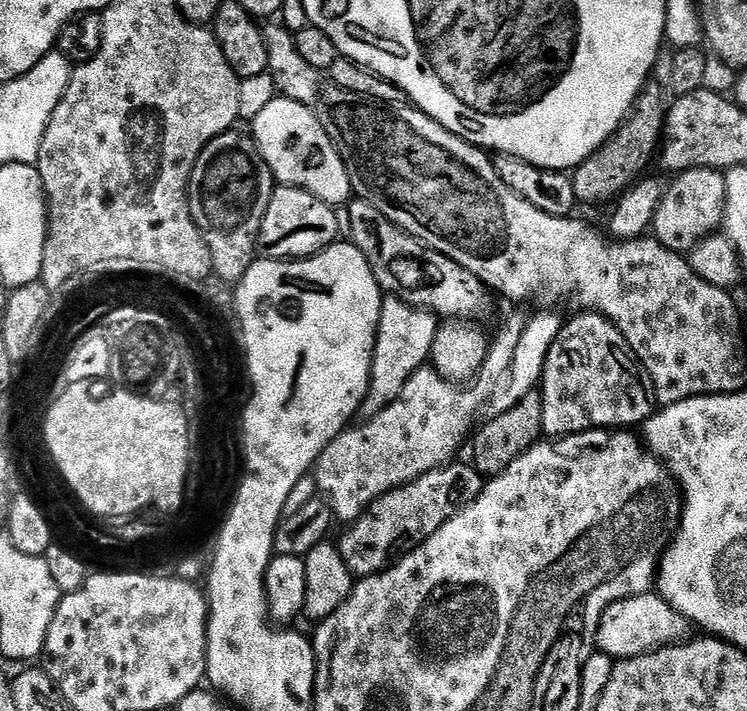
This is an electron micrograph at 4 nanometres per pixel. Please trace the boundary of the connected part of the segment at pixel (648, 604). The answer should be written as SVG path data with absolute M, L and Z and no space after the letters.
M655 591L641 596L631 596L610 605L600 619L594 634L595 647L611 656L613 661L629 660L667 644L679 644L689 635L690 622L674 606L670 606Z

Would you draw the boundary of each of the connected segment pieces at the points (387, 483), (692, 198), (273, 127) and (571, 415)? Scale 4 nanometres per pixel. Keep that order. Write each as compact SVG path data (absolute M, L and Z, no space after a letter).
M431 366L419 368L410 378L410 382L402 386L402 394L398 394L398 398L394 398L394 402L386 406L386 410L360 422L364 424L358 425L357 423L355 427L345 428L340 435L335 436L324 447L314 465L316 487L326 497L332 508L333 517L337 521L354 521L375 500L382 498L390 490L414 482L419 476L430 470L443 468L444 465L453 463L457 459L456 451L463 446L464 438L472 426L472 419L476 415L478 417L481 415L484 403L490 395L487 387L485 389L472 387L476 386L449 384Z
M689 168L679 173L671 185L665 187L664 197L655 214L652 215L651 235L662 246L687 254L708 236L715 236L724 223L726 206L725 173L714 168Z
M277 95L272 102L267 103L267 105L263 107L261 111L259 111L258 116L255 118L255 120L251 121L250 128L252 128L250 129L250 135L252 139L256 141L256 149L259 150L260 157L262 157L262 159L264 160L264 165L271 170L272 179L277 185L287 186L290 188L301 188L302 190L306 190L310 194L314 194L322 202L326 202L327 204L333 206L347 205L349 201L353 199L354 193L352 187L350 186L350 178L348 177L348 171L346 170L346 166L342 162L342 158L338 154L338 150L335 146L332 145L332 139L328 137L328 135L326 134L326 130L318 122L316 113L310 111L309 108L307 108L306 106L302 106L300 102L294 102L290 98Z
M581 311L572 321L560 329L554 346L546 358L542 395L544 409L541 412L543 435L576 436L579 432L592 432L595 428L628 430L633 426L643 425L651 418L654 411L654 392L640 360L630 350L626 338L604 316L597 312Z

